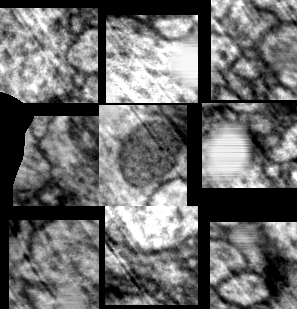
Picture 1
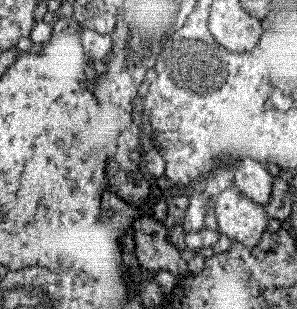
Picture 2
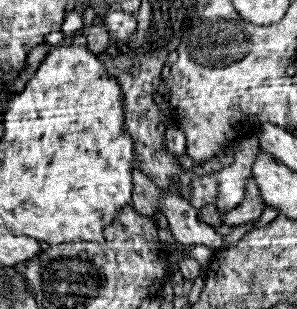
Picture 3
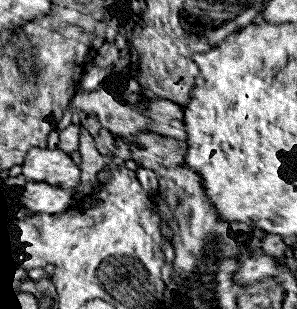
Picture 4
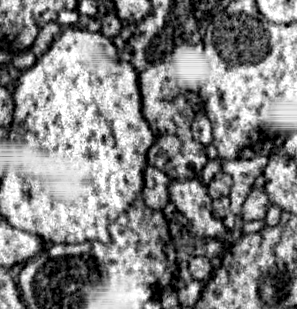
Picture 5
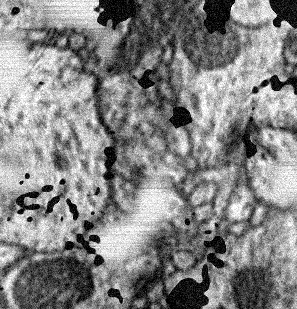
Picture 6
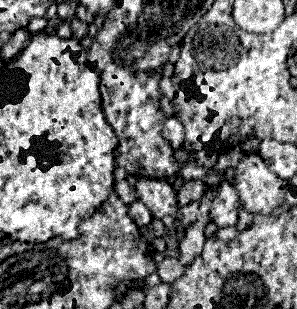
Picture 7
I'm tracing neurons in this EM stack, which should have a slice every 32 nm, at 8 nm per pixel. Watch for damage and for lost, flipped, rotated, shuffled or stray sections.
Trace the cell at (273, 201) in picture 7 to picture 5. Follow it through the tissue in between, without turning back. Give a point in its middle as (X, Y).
(286, 187)

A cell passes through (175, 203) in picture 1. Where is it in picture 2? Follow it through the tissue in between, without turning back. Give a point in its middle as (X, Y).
(233, 30)

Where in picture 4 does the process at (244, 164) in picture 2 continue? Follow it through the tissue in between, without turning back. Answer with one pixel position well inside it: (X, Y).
(39, 198)

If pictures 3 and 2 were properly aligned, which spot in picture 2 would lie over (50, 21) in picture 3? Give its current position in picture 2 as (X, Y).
(18, 27)

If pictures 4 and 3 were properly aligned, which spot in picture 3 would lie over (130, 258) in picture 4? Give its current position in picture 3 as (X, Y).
(206, 66)

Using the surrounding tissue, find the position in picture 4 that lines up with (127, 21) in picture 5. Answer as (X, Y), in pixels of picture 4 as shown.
(259, 253)

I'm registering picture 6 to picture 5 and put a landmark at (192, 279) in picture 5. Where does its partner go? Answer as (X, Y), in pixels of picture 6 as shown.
(176, 269)

